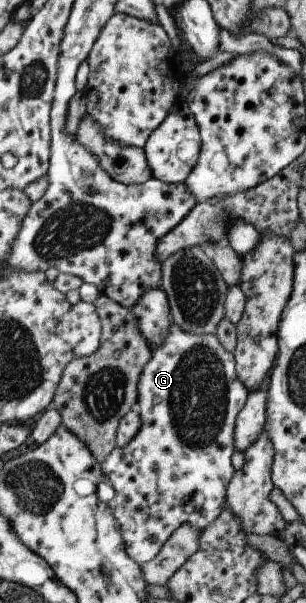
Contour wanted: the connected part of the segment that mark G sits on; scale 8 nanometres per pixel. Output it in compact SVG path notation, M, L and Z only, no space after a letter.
M171 322L161 342L157 347L150 350L149 361L144 365L143 371L139 376L135 408L139 414L141 425L137 435L126 446L122 448L114 447L100 463L100 472L111 481L111 487L115 491L109 510L115 523L118 525L124 552L126 556L129 556L130 560L133 560L139 566L152 560L164 546L164 543L172 536L172 533L182 525L188 525L190 528L200 532L212 521L215 521L215 518L220 514L223 506L225 506L224 500L228 483L234 474L230 464L230 456L235 450L233 447L234 421L239 410L245 405L248 392L235 375L233 354L221 346L214 334L189 333L179 329Z

